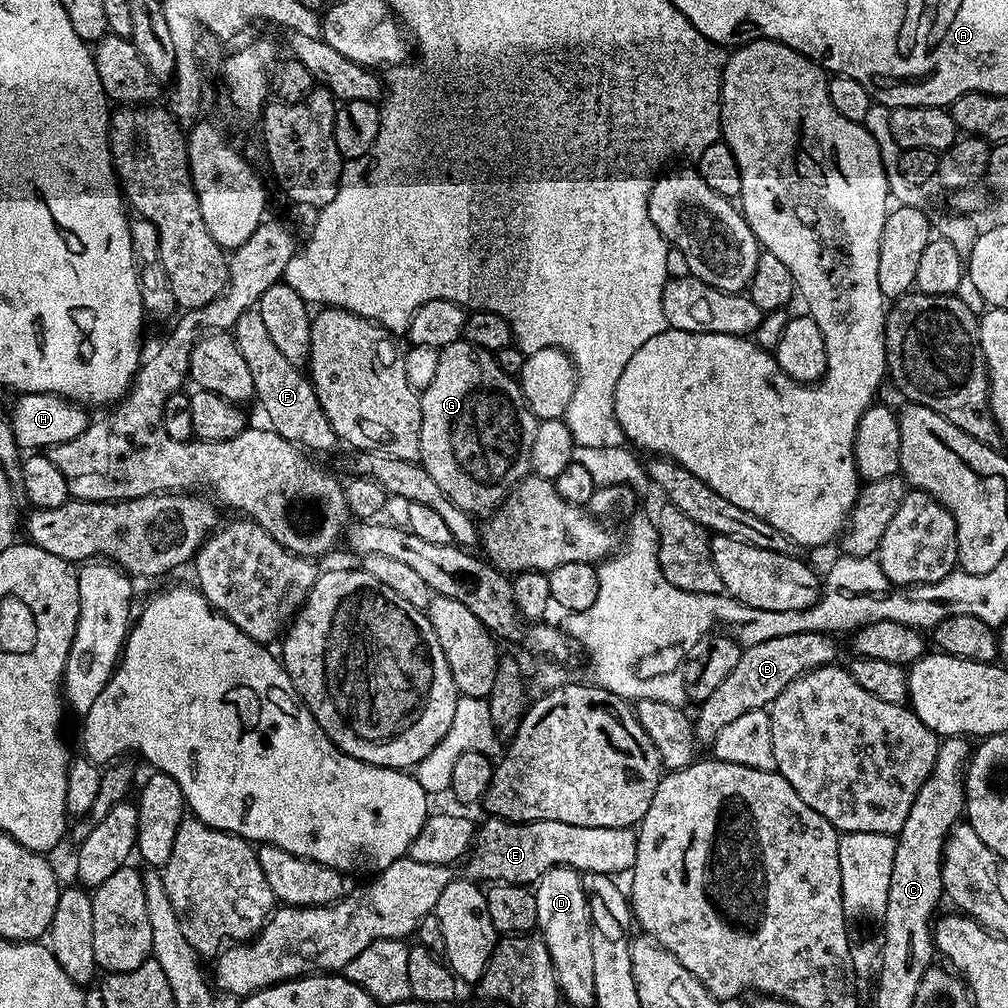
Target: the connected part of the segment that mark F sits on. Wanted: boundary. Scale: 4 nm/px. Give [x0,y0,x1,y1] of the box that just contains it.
[230,311,338,453]

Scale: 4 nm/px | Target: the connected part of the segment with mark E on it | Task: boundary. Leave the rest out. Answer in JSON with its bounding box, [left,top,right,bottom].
[463,818,636,886]

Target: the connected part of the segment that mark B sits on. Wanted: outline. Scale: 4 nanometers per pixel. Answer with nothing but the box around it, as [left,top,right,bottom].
[694,632,836,746]

